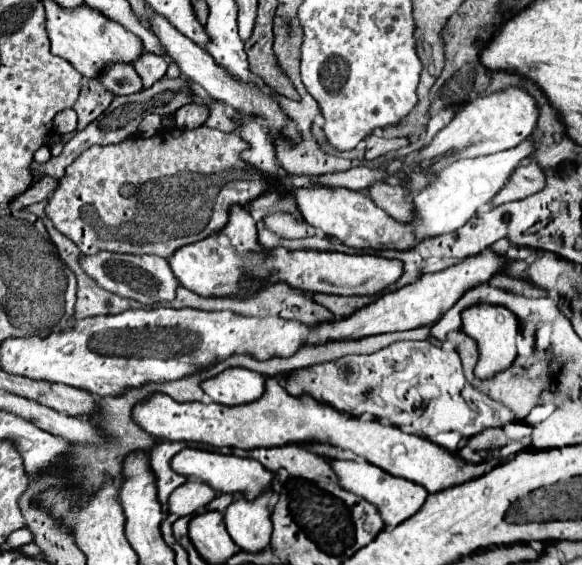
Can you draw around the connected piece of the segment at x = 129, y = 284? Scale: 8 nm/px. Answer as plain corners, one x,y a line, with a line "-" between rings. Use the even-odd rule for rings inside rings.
98,252
94,256
82,256
80,258
82,268
96,280
98,286
106,288
108,292
114,292
124,298
138,300
146,306
156,302
172,302
176,298
176,288
180,286
178,278
170,270
168,260
158,256
132,256
132,254
110,254
110,252

